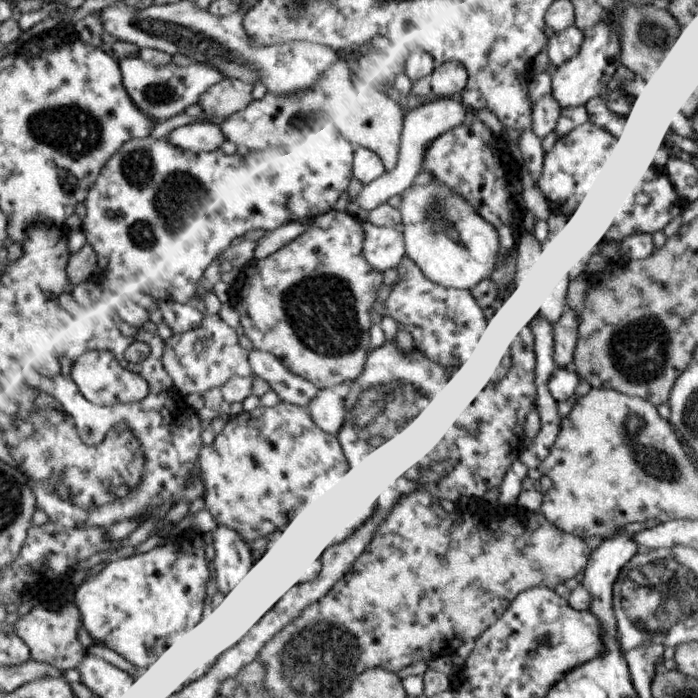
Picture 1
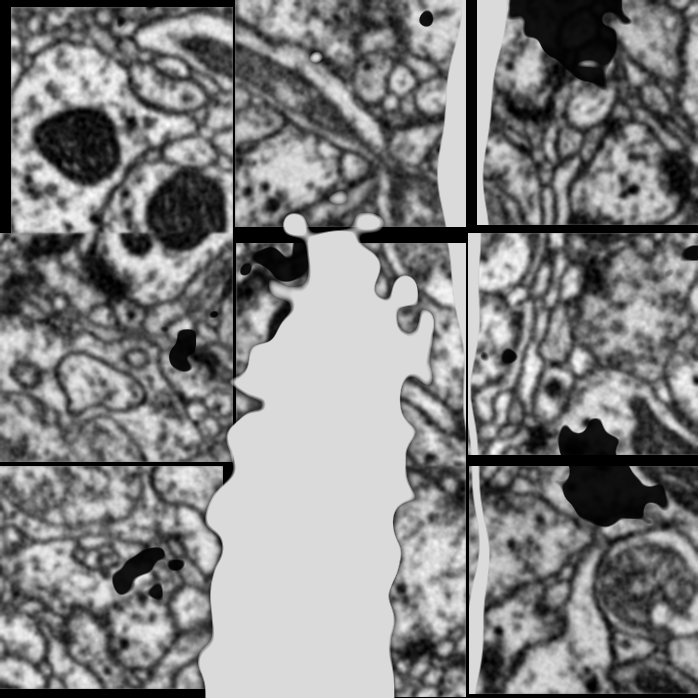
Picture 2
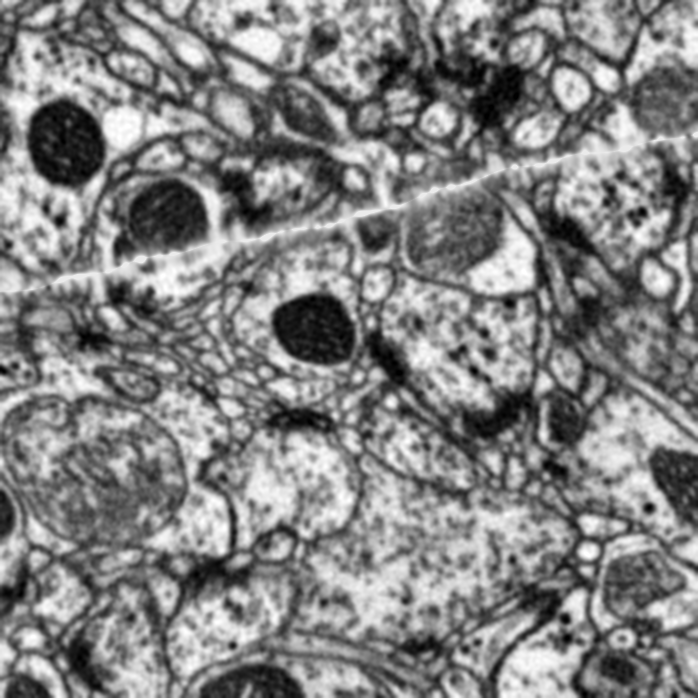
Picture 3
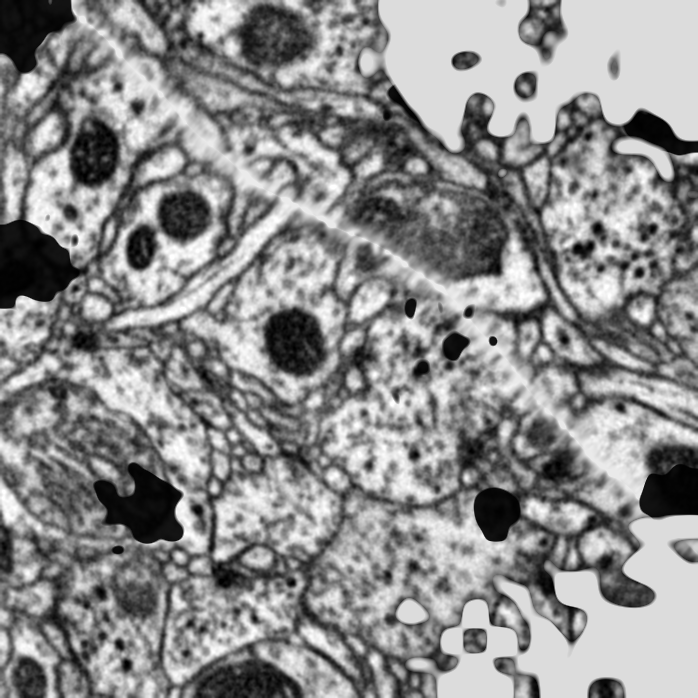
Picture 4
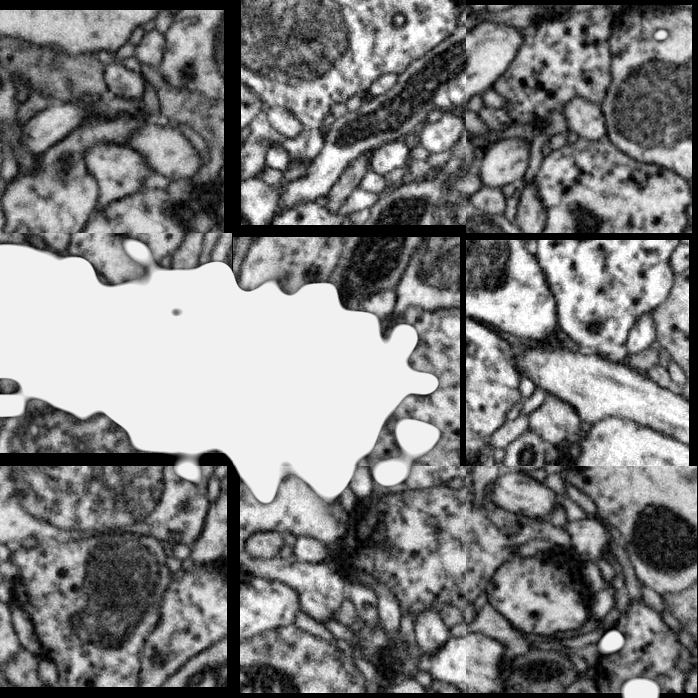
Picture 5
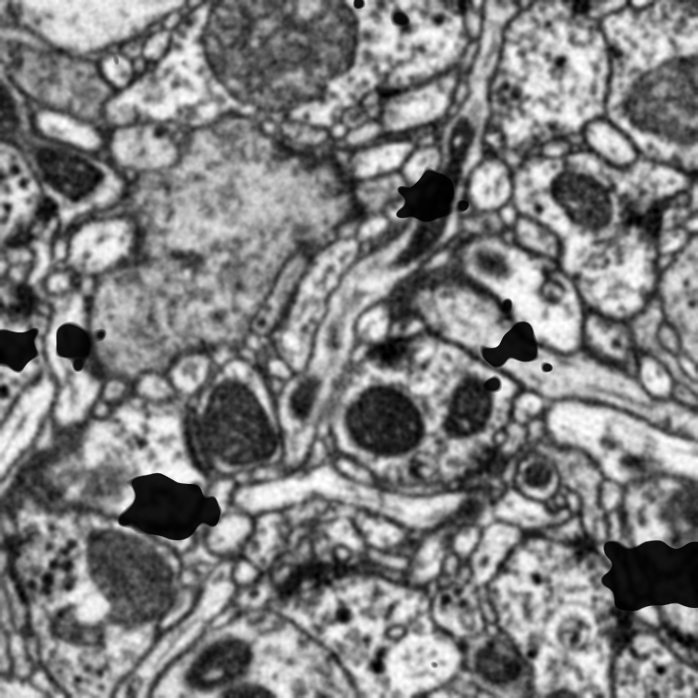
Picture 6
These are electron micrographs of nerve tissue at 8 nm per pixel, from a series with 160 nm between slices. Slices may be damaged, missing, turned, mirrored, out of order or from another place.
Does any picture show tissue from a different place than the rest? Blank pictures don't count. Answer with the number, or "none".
none

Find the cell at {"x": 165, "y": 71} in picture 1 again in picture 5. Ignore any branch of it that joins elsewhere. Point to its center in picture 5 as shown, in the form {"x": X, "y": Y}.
{"x": 121, "y": 81}

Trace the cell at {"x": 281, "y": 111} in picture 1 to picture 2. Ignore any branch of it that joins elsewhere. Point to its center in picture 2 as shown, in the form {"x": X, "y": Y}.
{"x": 255, "y": 123}

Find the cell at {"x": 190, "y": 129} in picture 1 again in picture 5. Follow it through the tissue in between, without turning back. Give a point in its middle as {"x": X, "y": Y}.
{"x": 121, "y": 171}

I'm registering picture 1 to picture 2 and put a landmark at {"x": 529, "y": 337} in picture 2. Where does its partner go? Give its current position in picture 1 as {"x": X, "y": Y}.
{"x": 535, "y": 353}

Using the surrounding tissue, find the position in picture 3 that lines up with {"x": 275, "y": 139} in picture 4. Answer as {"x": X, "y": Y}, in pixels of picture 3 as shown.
{"x": 269, "y": 148}

